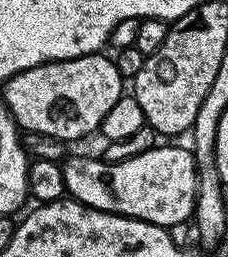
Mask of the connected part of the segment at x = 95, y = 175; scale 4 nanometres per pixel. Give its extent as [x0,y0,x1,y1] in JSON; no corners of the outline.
[63,147,196,229]

